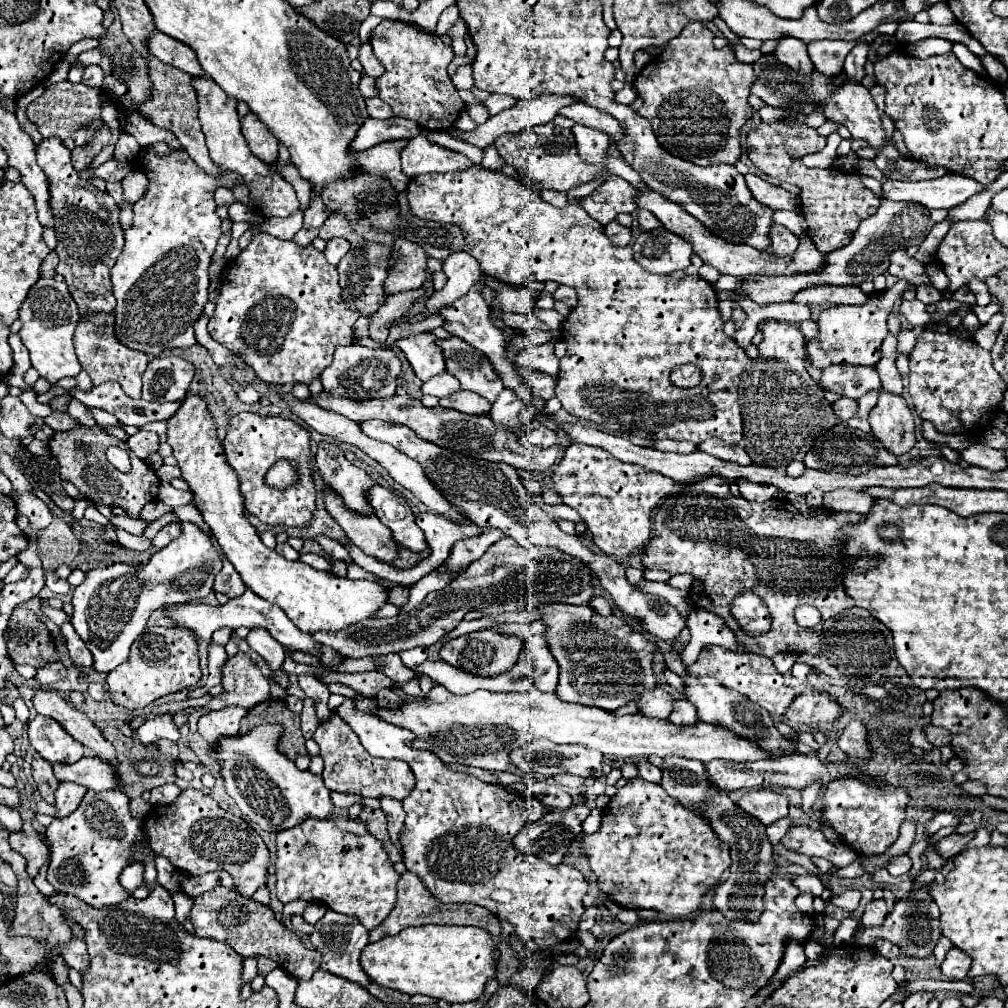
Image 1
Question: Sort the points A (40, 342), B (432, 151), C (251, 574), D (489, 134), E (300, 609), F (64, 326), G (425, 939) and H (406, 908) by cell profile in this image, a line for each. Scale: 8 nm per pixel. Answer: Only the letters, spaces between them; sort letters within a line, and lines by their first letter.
A F
B
C E
D
G
H

